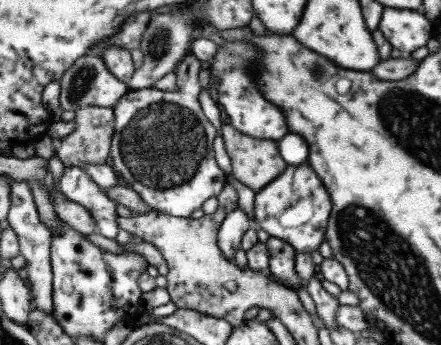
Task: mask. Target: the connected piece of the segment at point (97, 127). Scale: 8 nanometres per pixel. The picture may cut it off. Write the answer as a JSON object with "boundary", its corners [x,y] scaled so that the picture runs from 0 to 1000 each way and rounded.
{"boundary":[[[197,307],[170,325],[170,383],[129,417],[129,452],[147,481],[193,481],[193,475],[243,475],[256,441],[256,394],[265,383],[261,313]]]}

